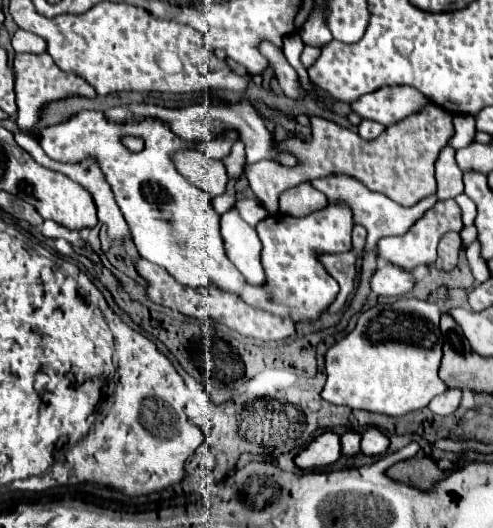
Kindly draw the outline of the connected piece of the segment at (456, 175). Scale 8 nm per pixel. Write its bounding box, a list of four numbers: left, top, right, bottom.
[436,145,464,199]

